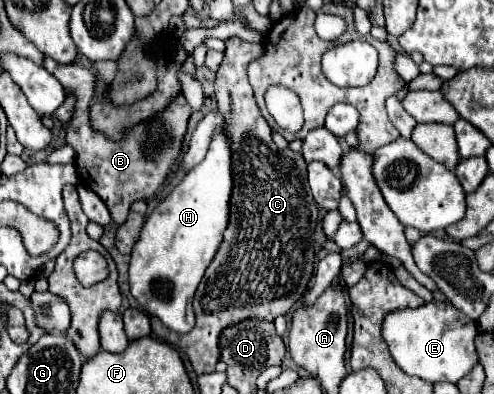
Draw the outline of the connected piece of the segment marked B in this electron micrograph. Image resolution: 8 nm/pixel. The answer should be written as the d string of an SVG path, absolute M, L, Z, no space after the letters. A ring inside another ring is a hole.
M45 59L45 69L55 75L55 79L65 87L65 95L75 97L73 117L67 123L67 143L77 151L75 167L79 183L93 189L103 203L107 205L113 221L117 225L127 221L129 209L137 199L149 199L167 179L171 167L181 159L181 143L187 131L187 121L193 113L183 93L179 93L169 105L159 111L155 117L143 121L141 125L125 129L119 141L111 141L101 131L89 125L89 103L95 93L97 75L91 69L85 69L77 63L59 65L53 59Z

